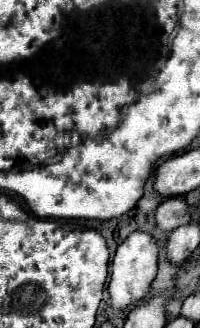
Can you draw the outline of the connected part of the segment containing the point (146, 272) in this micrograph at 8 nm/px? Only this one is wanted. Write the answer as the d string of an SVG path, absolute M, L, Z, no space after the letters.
M134 231L126 237L122 245L118 245L116 255L112 259L112 271L110 271L110 283L108 283L110 303L114 309L124 309L146 297L148 287L156 277L156 269L158 269L156 263L158 263L158 243L150 233Z

